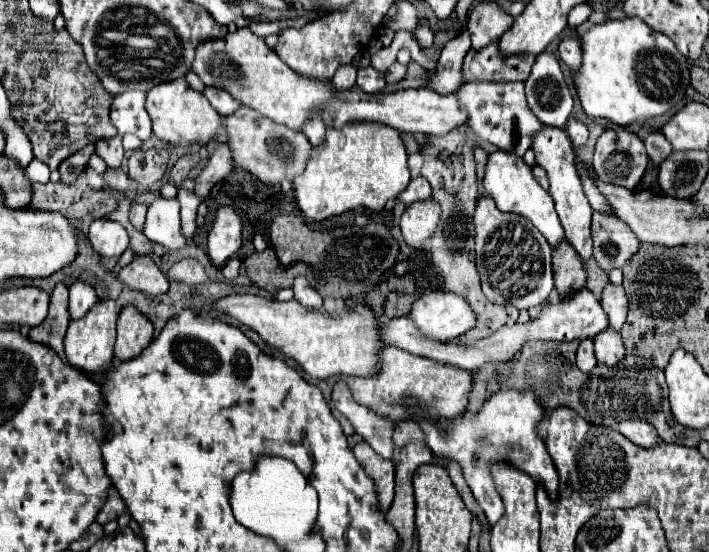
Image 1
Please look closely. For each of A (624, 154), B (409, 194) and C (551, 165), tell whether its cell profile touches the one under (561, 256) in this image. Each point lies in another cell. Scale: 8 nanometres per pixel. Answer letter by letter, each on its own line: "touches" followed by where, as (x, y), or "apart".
A: apart
B: apart
C: touches (575, 250)

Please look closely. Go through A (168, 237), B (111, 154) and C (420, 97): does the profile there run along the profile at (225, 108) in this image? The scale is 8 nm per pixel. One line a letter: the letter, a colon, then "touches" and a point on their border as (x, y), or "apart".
A: apart
B: apart
C: touches (226, 91)

